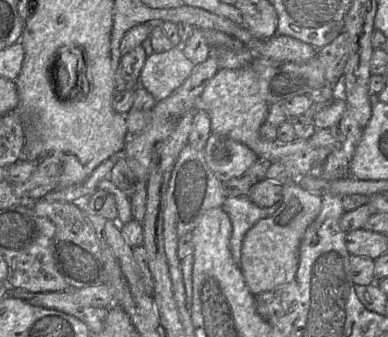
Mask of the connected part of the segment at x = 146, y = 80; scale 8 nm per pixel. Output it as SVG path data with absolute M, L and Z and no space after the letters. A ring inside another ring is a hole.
M173 47L165 52L151 52L141 70L139 86L158 102L181 86L194 66L181 47Z

